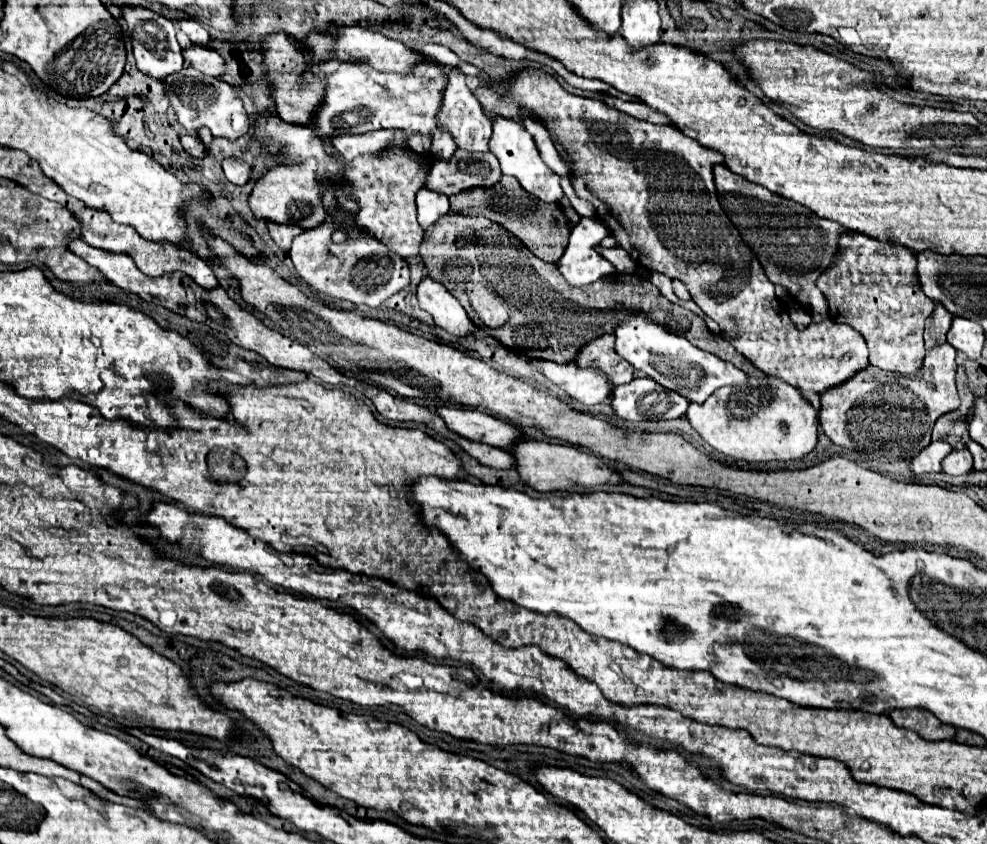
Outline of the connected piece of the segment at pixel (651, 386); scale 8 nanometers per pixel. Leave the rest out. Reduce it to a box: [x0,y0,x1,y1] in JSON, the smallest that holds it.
[612,377,688,421]

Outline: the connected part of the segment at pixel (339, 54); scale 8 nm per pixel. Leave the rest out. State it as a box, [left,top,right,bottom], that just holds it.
[306,27,416,73]

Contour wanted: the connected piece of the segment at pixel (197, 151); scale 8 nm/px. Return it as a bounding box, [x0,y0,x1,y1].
[180,135,206,159]

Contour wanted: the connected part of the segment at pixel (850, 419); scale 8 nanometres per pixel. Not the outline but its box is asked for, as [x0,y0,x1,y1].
[820,343,960,461]

